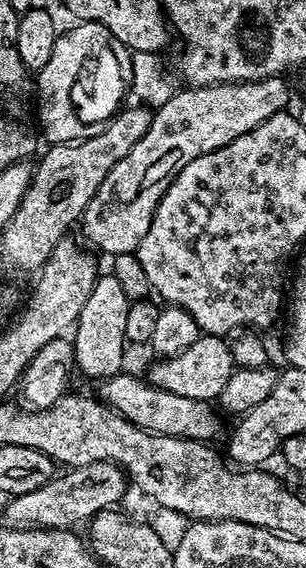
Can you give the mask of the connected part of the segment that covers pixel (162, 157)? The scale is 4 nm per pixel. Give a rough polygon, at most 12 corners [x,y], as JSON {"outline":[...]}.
{"outline":[[283,78],[185,86],[84,210],[135,253],[174,177],[285,110]]}

